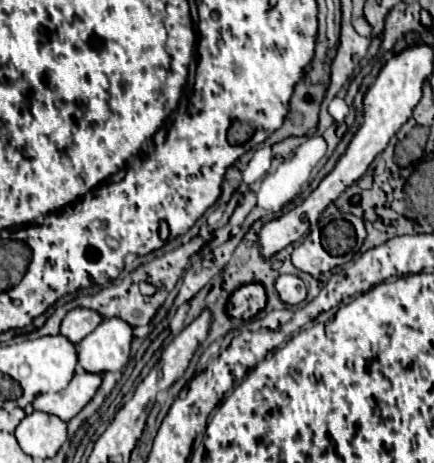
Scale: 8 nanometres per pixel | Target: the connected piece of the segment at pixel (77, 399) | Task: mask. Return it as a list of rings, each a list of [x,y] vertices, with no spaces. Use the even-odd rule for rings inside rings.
[[[78,366],[76,374],[70,380],[70,384],[66,386],[66,390],[62,390],[58,396],[42,394],[32,402],[32,406],[40,412],[54,414],[54,416],[62,418],[64,422],[68,422],[92,400],[100,382],[102,382],[102,376],[94,376],[92,372],[86,372]]]

